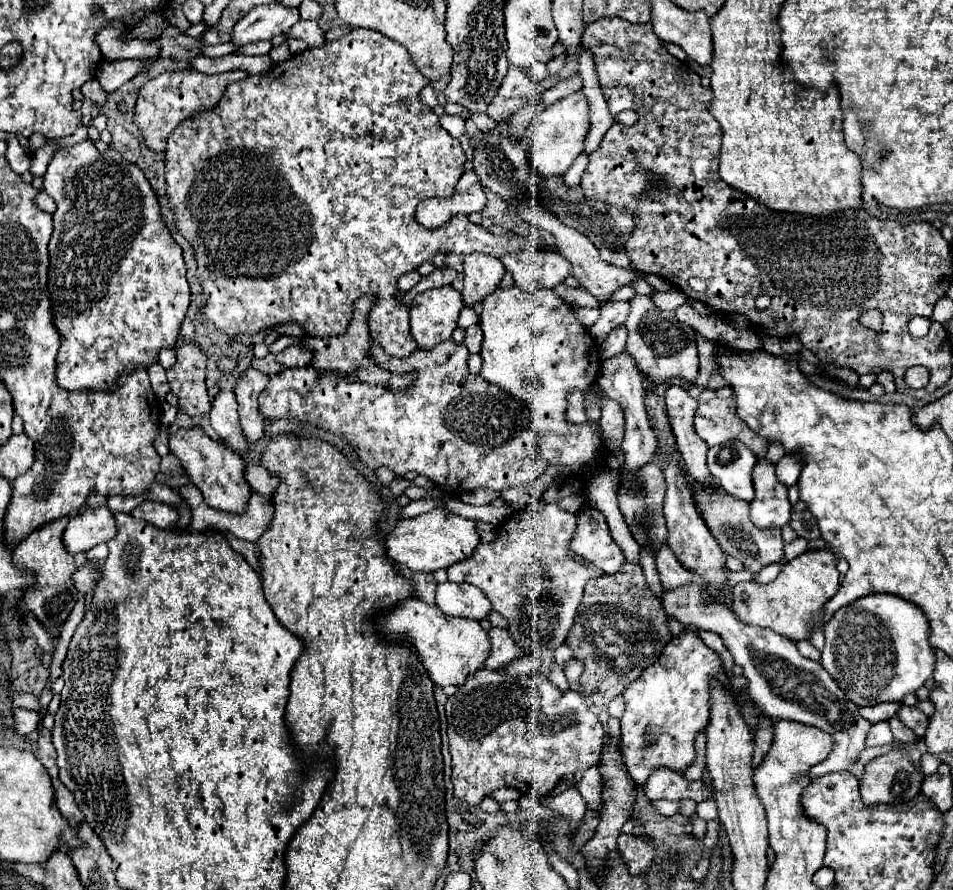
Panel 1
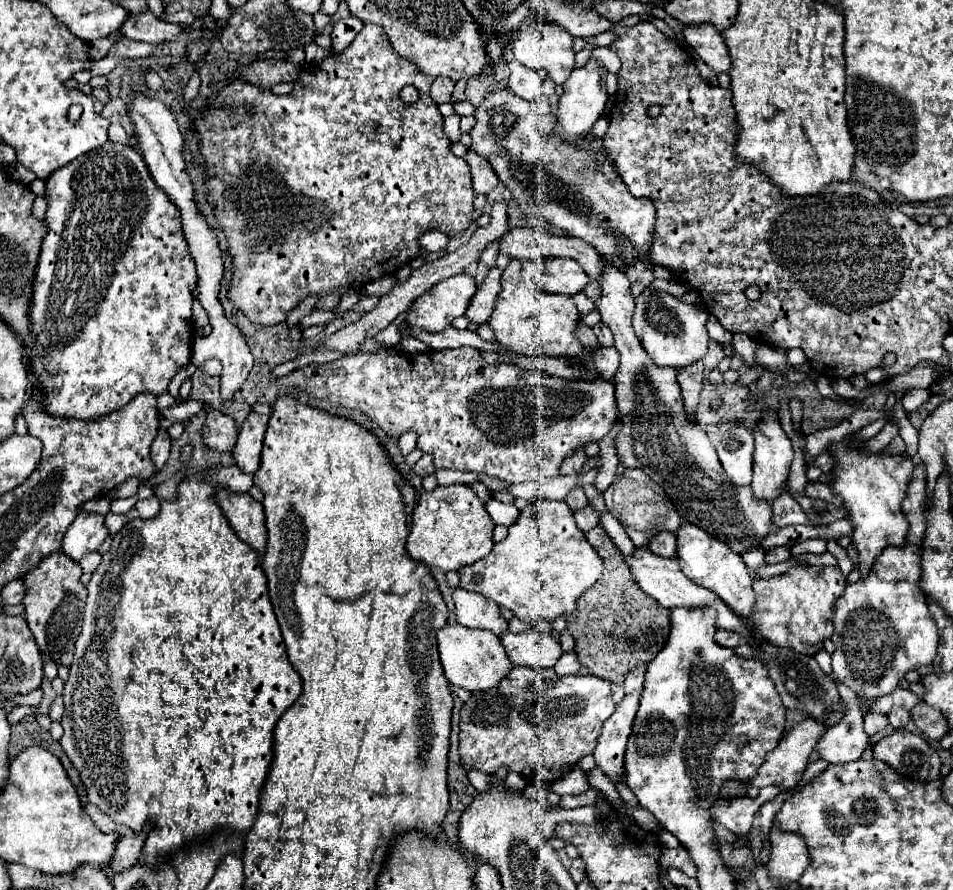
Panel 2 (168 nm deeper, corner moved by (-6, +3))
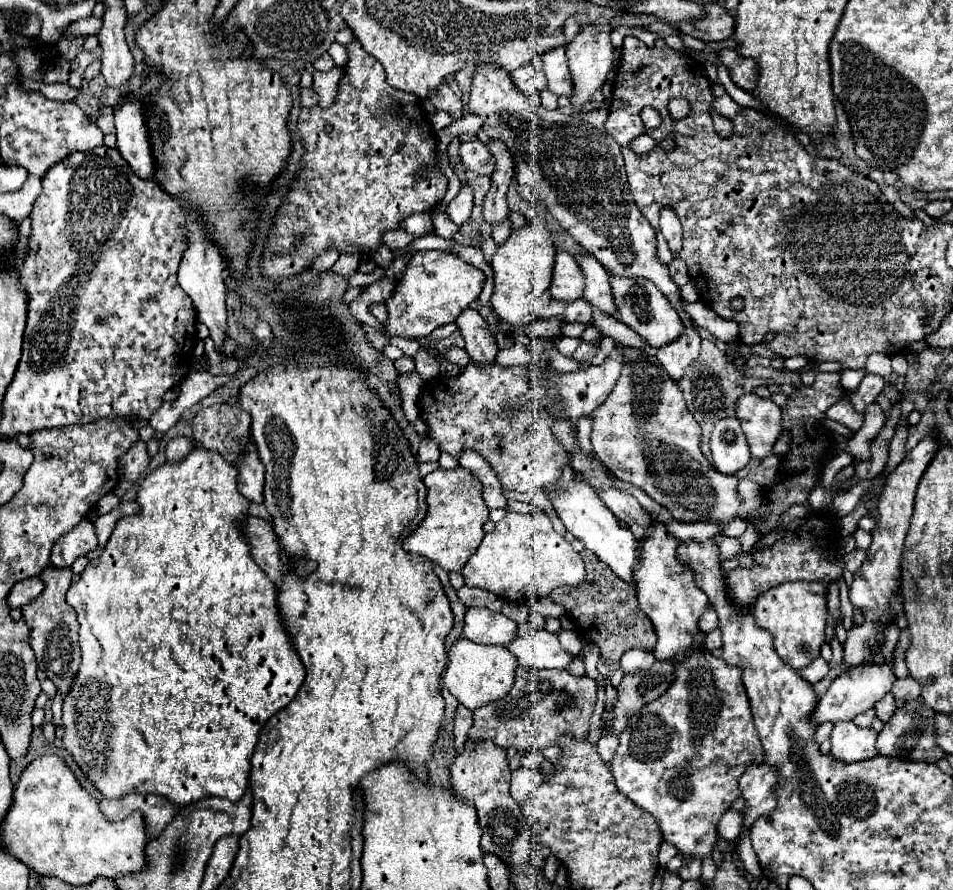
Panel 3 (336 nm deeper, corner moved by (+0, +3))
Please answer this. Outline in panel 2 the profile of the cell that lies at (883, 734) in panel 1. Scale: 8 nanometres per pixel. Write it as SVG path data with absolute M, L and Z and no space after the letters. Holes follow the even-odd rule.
M865 712L865 732L869 734L869 736L875 736L879 730L883 730L883 728L887 728L889 726L889 720L887 720L887 716L885 714L879 714L879 712Z

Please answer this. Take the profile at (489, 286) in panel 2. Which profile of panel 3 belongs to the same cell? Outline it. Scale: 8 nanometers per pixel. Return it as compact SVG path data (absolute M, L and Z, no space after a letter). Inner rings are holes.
M467 308L461 312L461 316L455 322L465 338L465 352L471 364L477 364L477 366L495 364L497 344L493 336L485 330L485 320L479 316L479 312L473 308Z

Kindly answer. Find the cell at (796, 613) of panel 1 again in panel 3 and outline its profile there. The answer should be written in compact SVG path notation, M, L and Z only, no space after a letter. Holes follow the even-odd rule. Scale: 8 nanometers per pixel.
M785 582L777 588L761 594L753 606L755 624L773 634L773 648L785 664L795 670L803 670L813 658L819 656L821 644L825 642L825 620L827 620L827 596L821 582Z

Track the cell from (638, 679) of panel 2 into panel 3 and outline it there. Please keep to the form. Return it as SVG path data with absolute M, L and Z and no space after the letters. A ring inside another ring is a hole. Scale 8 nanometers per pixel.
M633 648L629 650L623 658L621 658L621 668L625 672L635 672L635 670L649 670L653 666L655 658L653 658L653 650L641 650L641 648Z

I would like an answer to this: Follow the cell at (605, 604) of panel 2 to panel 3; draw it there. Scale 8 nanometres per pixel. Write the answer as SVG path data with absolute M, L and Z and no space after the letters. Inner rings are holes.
M583 550L581 558L585 562L585 578L577 586L559 586L549 594L553 602L565 606L567 616L575 622L579 636L601 648L601 658L607 662L619 662L629 648L655 648L655 628L651 620L641 612L633 584L621 582L609 566L605 566L593 552Z

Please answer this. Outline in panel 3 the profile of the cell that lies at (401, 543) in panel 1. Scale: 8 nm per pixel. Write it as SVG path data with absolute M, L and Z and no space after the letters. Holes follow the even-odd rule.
M457 466L453 470L437 468L435 472L427 474L423 482L427 486L429 510L421 526L403 542L403 548L407 552L429 558L449 572L459 572L475 554L485 536L483 524L489 520L489 508L481 496L483 484L475 480L475 476L463 466Z

